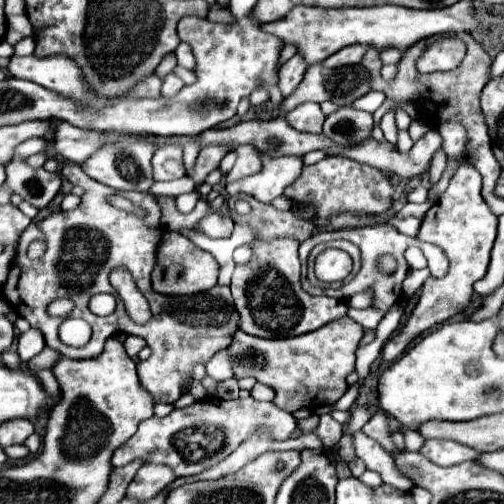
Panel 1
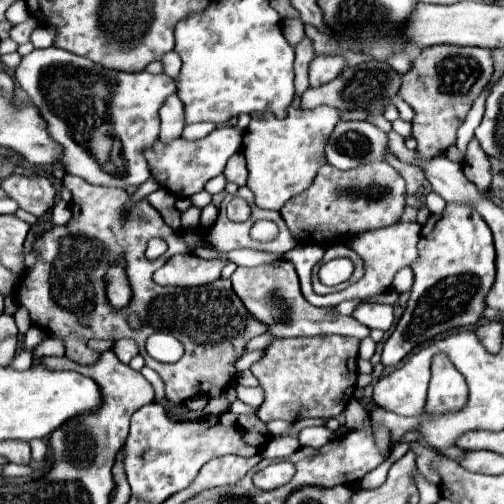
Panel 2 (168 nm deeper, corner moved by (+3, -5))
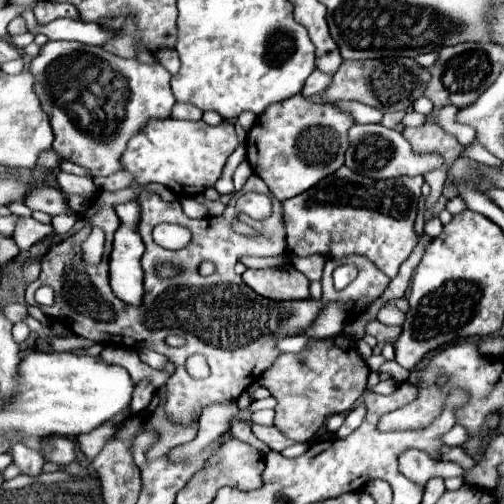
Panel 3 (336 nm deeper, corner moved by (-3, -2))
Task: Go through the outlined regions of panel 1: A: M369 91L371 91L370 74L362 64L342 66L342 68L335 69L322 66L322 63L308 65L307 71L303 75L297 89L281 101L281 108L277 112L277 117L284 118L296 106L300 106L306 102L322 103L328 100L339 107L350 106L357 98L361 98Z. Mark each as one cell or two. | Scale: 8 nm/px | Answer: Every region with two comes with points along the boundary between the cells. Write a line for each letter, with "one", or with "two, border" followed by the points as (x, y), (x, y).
A: one

